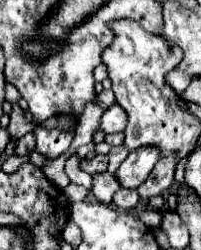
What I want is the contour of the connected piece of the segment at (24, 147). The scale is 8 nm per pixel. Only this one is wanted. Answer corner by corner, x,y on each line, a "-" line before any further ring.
26,133
26,135
24,135
22,139
18,139
18,143
16,143
16,155
28,155
34,147
36,147
34,133

